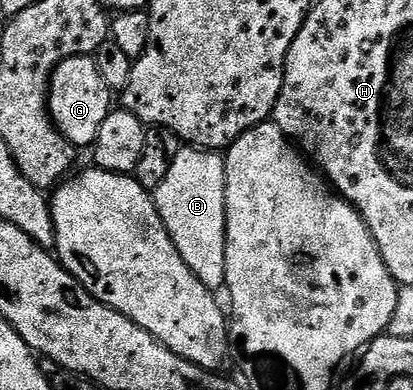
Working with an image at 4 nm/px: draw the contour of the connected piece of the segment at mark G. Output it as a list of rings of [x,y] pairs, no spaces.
[[[94,56],[70,57],[53,71],[51,90],[47,93],[47,110],[65,140],[76,147],[91,147],[97,139],[97,131],[101,131],[101,123],[105,123],[105,119],[111,114],[111,97],[112,90],[107,88],[105,79],[101,79],[101,71],[97,71]]]

